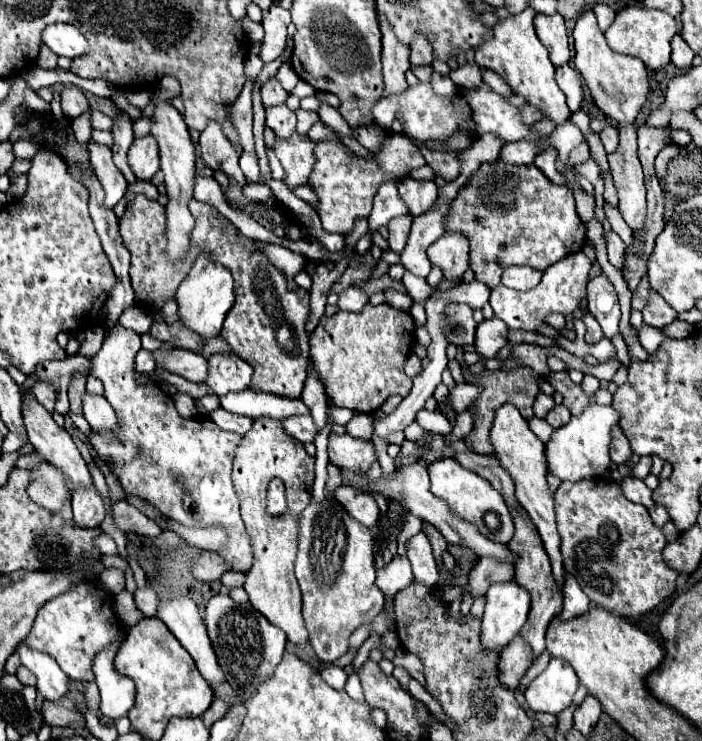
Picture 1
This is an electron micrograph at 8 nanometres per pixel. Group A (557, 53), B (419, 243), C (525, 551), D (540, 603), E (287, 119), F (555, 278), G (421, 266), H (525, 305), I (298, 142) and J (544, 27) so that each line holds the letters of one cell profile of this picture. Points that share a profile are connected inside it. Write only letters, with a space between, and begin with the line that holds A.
A J
B G
C D
E
F H
I

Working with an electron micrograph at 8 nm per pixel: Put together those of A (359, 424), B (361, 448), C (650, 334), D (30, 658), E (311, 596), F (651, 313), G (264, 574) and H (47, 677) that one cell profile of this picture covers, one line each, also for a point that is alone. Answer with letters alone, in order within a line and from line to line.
A
B
C
D H
E
F
G

